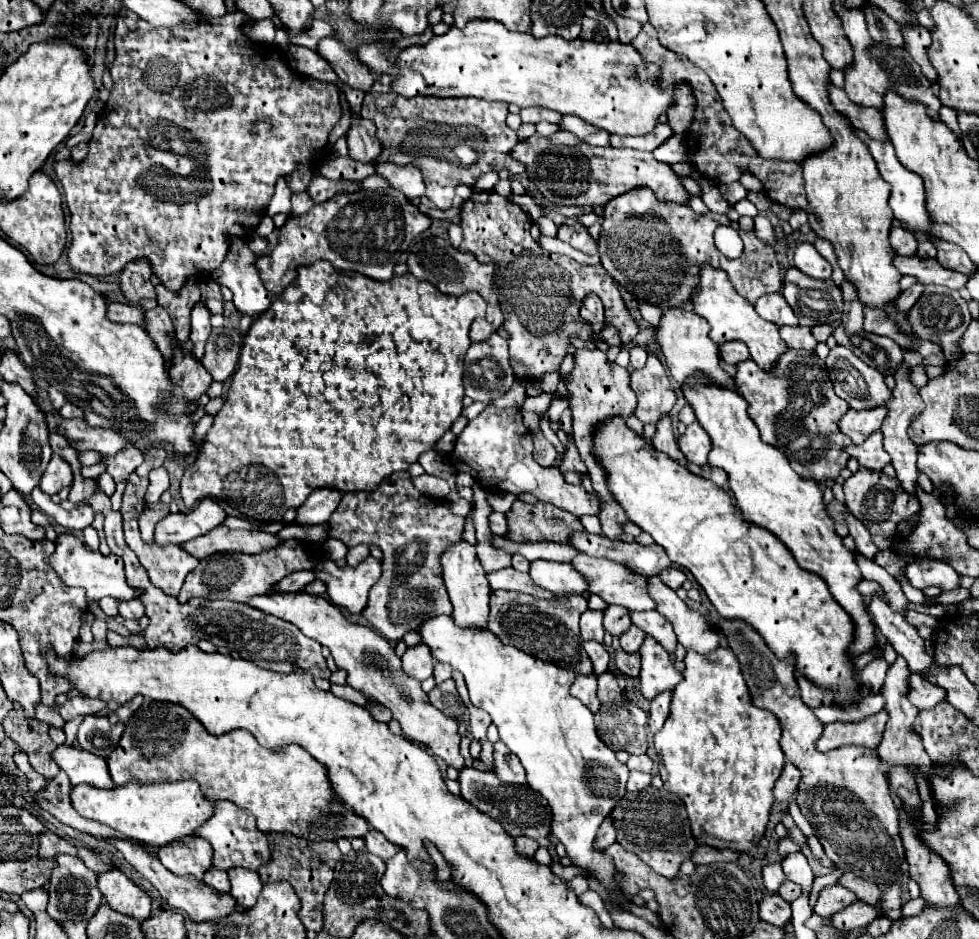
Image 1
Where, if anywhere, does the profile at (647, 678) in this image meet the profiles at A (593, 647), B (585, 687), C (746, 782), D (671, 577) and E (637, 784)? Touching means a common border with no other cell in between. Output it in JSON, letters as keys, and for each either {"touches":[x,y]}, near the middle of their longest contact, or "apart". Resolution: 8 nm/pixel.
{"A":"apart","B":"apart","C":{"touches":[679,682]},"D":"apart","E":"apart"}

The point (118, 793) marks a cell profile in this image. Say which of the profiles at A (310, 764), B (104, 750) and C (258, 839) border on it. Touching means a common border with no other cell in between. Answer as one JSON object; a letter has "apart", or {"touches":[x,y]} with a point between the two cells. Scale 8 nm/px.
{"A":{"touches":[170,781]},"B":"apart","C":{"touches":[207,820]}}

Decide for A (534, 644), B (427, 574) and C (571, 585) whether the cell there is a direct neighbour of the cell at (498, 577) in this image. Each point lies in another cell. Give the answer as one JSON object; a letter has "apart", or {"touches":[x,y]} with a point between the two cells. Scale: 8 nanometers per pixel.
{"A":{"touches":[525,593]},"B":"apart","C":{"touches":[540,586]}}

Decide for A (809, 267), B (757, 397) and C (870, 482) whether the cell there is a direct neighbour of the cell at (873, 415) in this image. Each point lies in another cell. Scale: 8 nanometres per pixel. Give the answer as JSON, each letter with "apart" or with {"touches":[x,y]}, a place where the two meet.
{"A":"apart","B":{"touches":[841,430]},"C":"apart"}

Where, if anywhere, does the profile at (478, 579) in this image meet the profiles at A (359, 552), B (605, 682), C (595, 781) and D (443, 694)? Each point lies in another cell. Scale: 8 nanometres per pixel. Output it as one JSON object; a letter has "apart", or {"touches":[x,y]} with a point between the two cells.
{"A":"apart","B":"apart","C":{"touches":[465,627]},"D":"apart"}

